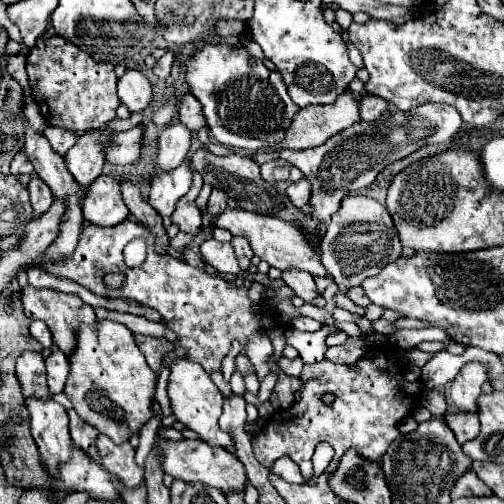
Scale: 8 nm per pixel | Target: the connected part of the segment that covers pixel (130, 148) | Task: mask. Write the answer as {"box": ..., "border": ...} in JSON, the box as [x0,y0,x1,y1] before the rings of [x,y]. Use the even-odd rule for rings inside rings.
{"box":[107,124,143,166],"border":[[[143,124],[113,136],[111,144],[107,146],[107,160],[121,166],[137,164],[141,158],[141,146],[143,146]]]}

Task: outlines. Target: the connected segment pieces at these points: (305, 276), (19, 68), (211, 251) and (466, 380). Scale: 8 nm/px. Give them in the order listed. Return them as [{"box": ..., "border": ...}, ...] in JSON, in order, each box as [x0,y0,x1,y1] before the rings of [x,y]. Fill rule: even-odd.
[{"box":[281,270,317,302],"border":[[[283,270],[281,278],[305,302],[311,302],[313,298],[317,298],[315,282],[313,282],[313,276],[309,272],[303,272],[303,270]]]},{"box":[7,54,29,90],"border":[[[25,54],[9,56],[9,58],[7,58],[7,72],[23,86],[23,90],[29,90],[27,72],[25,72],[25,62],[27,62],[27,56],[25,56]]]},{"box":[199,238,239,274],"border":[[[211,238],[201,244],[199,252],[201,252],[203,260],[209,266],[213,266],[217,272],[227,272],[227,274],[239,272],[239,264],[237,264],[231,244],[223,244],[223,242],[217,242],[215,238]]]},{"box":[449,362,489,412],"border":[[[467,362],[459,370],[449,390],[449,400],[457,410],[475,412],[477,408],[475,404],[481,394],[481,386],[487,382],[487,372],[489,368],[483,362]]]}]

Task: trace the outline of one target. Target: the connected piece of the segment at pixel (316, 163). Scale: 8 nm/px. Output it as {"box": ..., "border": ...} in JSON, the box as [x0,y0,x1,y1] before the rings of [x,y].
{"box":[251,104,461,224],"border":[[[425,104],[419,108],[413,108],[409,112],[395,112],[389,118],[381,118],[375,122],[359,120],[353,126],[341,130],[341,134],[331,136],[325,144],[311,150],[278,150],[257,152],[251,158],[261,166],[263,163],[283,158],[297,166],[311,182],[311,208],[313,218],[317,218],[321,224],[327,224],[329,218],[339,210],[339,204],[343,196],[357,192],[365,186],[369,186],[377,174],[393,164],[399,158],[409,156],[411,152],[419,150],[425,144],[441,144],[447,142],[457,134],[461,128],[461,116],[453,106],[445,104]]]}

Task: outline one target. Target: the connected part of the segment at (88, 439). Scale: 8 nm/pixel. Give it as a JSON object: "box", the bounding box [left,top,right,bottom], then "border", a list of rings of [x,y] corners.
{"box":[67,408,101,464],"border":[[[73,408],[67,410],[67,414],[69,414],[69,420],[71,420],[69,430],[71,430],[73,444],[75,444],[77,448],[81,448],[81,450],[83,450],[89,458],[93,458],[97,464],[101,464],[99,454],[97,454],[97,448],[95,448],[95,440],[97,440],[97,436],[99,436],[99,430],[81,420]]]}

